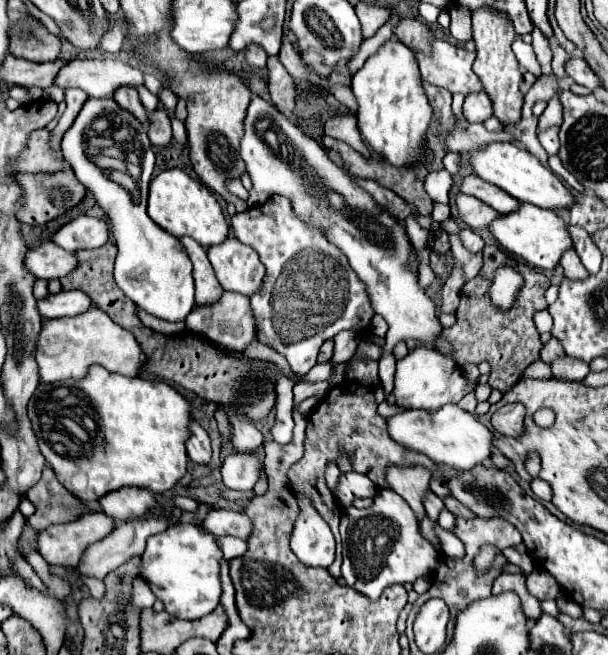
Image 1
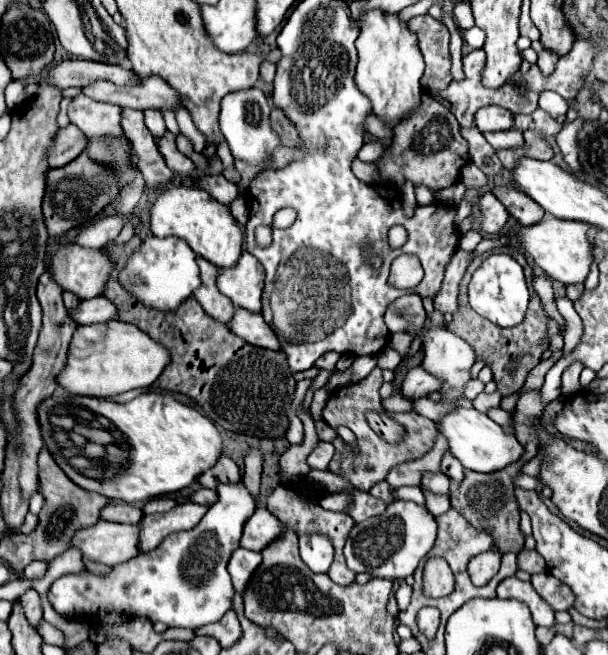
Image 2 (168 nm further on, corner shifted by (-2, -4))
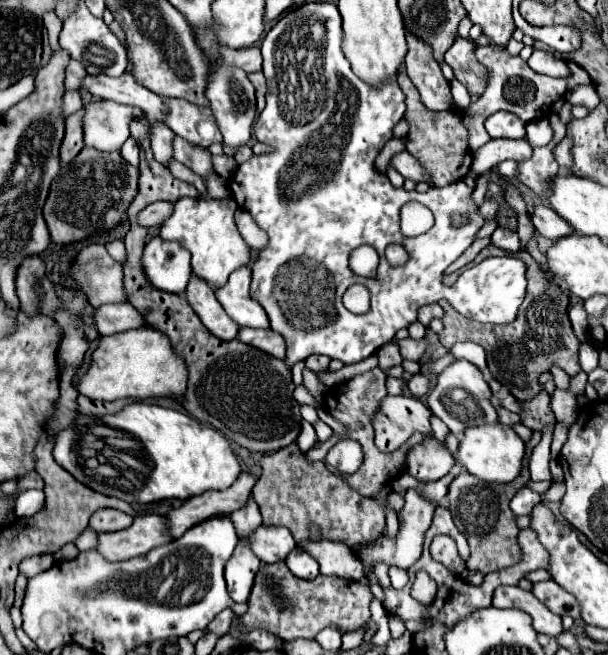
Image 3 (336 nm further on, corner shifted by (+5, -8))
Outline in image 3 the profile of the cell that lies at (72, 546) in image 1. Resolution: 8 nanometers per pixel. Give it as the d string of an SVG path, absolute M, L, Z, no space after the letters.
M145 514L137 516L133 524L119 532L99 534L97 552L101 552L107 560L129 560L135 556L143 556L149 550L171 542L169 524L165 516Z

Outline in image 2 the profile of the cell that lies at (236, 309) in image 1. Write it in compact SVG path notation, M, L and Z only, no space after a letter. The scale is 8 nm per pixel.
M236 308L232 320L228 322L228 328L252 346L268 348L268 350L280 348L276 334L272 332L272 328L268 328L268 324L264 322L260 312L256 314L256 312L248 312L244 308Z

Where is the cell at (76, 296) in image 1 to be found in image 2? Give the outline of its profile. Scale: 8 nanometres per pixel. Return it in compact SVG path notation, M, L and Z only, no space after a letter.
M96 296L90 300L80 300L76 310L70 310L70 318L76 324L96 324L116 318L116 306L104 296Z

